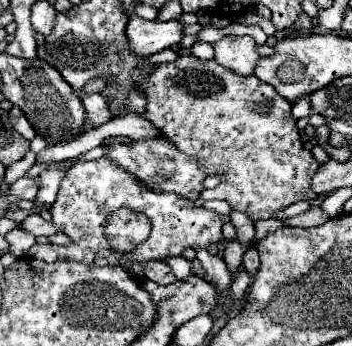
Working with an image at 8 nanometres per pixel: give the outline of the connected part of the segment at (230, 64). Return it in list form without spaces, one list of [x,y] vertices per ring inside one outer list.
[[[226,36],[214,44],[216,62],[238,72],[238,74],[252,74],[254,66],[260,60],[256,50],[256,40],[252,36]]]

